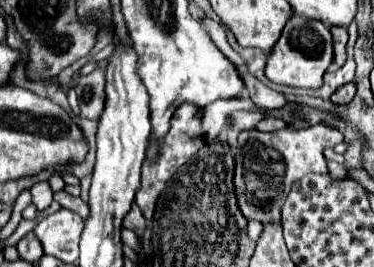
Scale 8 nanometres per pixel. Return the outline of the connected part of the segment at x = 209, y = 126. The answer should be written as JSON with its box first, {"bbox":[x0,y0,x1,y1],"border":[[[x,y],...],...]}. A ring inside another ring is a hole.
{"bbox":[203,92,253,140],"border":[[[243,92],[243,96],[239,98],[227,98],[227,100],[215,100],[211,104],[205,106],[205,116],[203,116],[203,130],[205,136],[211,140],[215,138],[223,128],[225,128],[225,118],[233,112],[239,110],[253,110],[253,102],[247,96],[247,92]]]}

